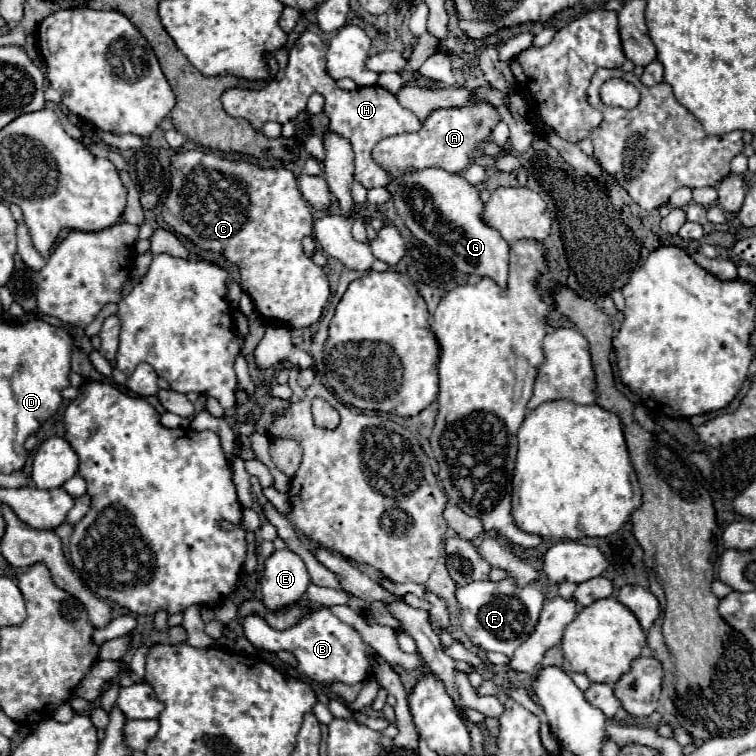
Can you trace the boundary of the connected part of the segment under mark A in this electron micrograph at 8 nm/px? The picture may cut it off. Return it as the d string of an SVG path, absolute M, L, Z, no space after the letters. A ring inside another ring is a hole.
M479 102L471 108L451 108L433 110L417 134L399 134L393 138L379 140L373 148L373 160L385 168L393 178L401 176L405 170L423 168L443 168L447 172L463 172L471 164L471 156L479 152L479 144L489 138L491 130L499 122L493 104Z

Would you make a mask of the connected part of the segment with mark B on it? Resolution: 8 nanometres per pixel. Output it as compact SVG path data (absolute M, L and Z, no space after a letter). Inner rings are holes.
M319 608L311 616L303 618L297 626L287 628L283 632L273 630L259 616L245 616L243 634L257 650L291 652L297 658L297 672L303 674L307 680L313 680L323 686L331 686L335 682L357 684L357 682L369 680L373 674L373 660L377 656L375 648L371 648L367 642L363 642L363 638L359 636L359 632L353 626L347 626L337 616L333 616L329 612L329 608Z

